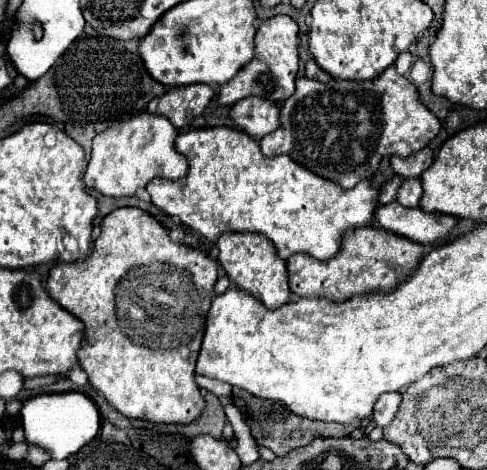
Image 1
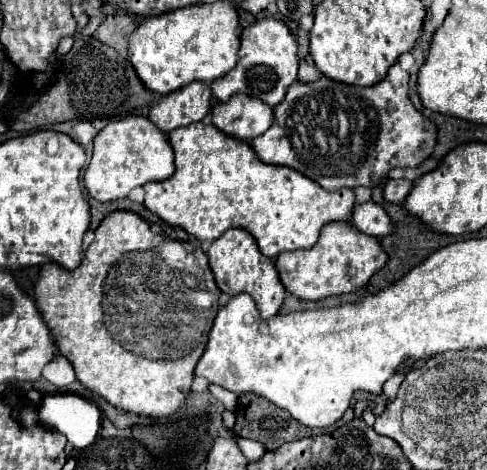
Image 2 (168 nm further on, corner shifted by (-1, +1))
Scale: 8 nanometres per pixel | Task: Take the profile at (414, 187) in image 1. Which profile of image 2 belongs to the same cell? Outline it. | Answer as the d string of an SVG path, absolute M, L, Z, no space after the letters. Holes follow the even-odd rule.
M388 180L384 186L384 200L386 202L402 202L412 188L410 180Z

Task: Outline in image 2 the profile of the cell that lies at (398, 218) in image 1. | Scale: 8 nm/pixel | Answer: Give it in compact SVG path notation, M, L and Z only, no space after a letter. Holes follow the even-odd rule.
M372 200L364 202L360 206L354 206L350 222L356 230L360 230L368 236L386 236L394 228L388 214L378 204L374 204Z

